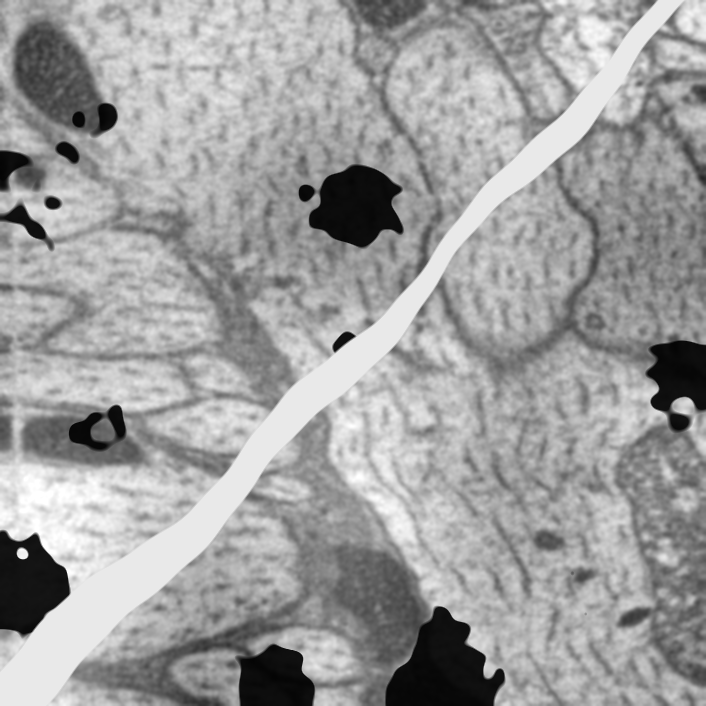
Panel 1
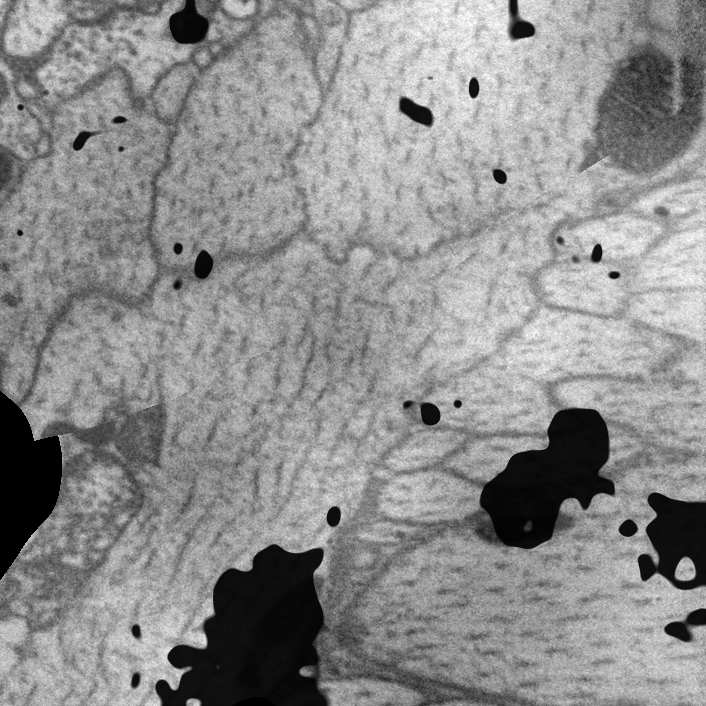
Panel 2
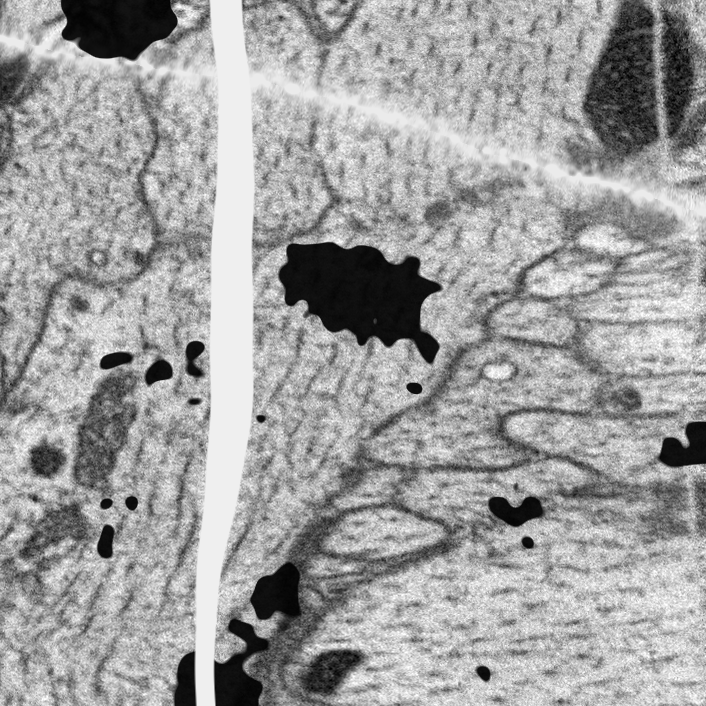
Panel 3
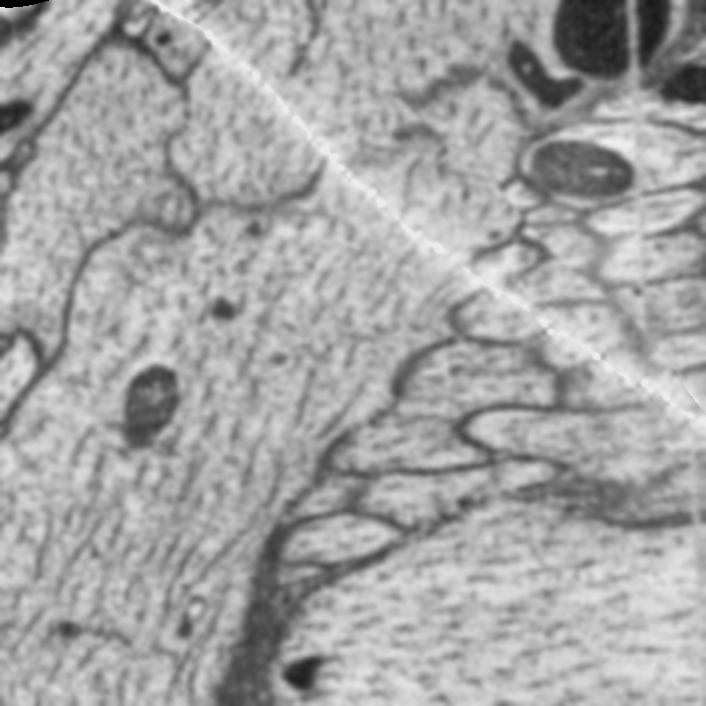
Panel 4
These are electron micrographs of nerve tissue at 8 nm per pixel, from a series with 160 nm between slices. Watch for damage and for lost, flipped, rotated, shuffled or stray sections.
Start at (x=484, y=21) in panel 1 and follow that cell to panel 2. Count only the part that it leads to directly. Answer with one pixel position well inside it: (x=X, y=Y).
(x=168, y=97)

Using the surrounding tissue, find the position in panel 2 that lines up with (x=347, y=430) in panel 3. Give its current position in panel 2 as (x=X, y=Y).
(x=358, y=398)

